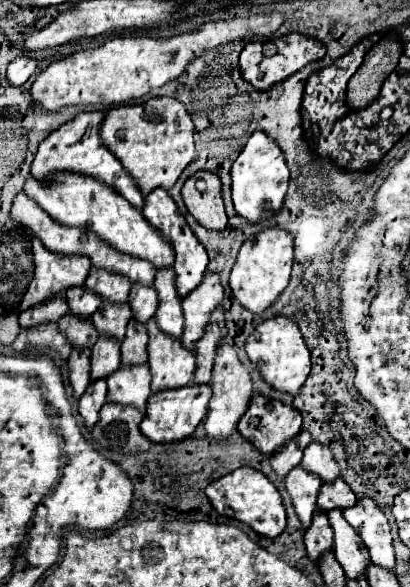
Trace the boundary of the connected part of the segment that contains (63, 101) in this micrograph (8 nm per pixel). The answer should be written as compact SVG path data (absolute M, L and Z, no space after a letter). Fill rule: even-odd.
M204 25L198 31L182 33L172 39L150 39L150 37L114 39L96 49L78 51L62 61L50 63L32 83L30 93L34 103L44 111L60 111L62 107L72 107L72 105L104 105L104 107L120 105L120 103L128 103L132 99L144 97L150 89L158 89L174 81L176 77L180 77L180 73L184 73L190 61L194 61L196 57L200 57L200 53L214 47L216 47L216 25Z

